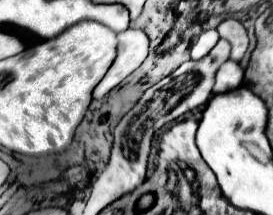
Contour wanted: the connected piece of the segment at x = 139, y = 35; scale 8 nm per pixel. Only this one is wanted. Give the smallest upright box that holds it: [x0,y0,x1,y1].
[94,29,148,99]

